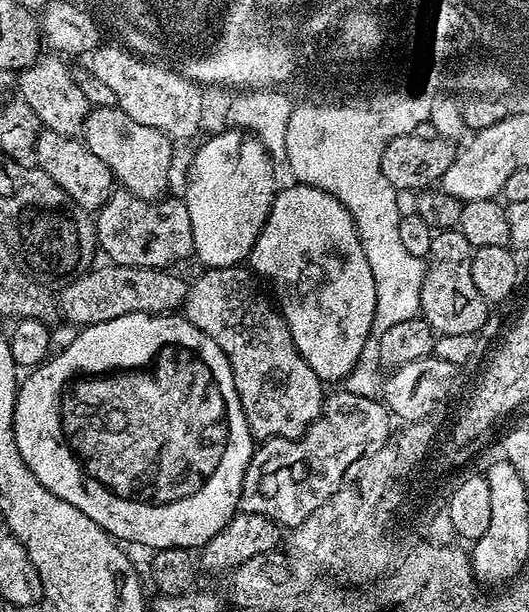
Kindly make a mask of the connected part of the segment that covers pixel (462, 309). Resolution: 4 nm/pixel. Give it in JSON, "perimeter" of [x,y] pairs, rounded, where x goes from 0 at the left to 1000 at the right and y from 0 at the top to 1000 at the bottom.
{"perimeter":[[[864,374],[822,377],[811,428],[800,444],[792,493],[798,520],[807,523],[817,542],[830,547],[898,547],[911,542],[924,526],[924,498],[909,485],[909,479],[902,479],[902,466],[894,466],[892,415],[894,405],[887,394],[879,394],[879,387]]]}

